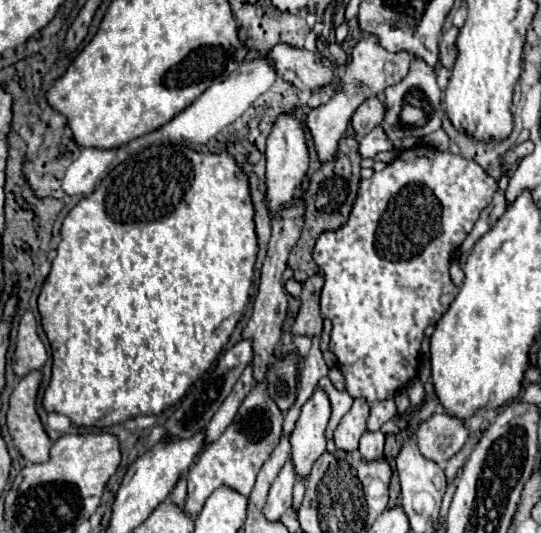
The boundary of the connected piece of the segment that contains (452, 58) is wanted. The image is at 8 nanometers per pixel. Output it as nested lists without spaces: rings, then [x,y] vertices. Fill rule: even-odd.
[[[452,26],[448,32],[444,32],[440,36],[440,64],[446,66],[446,68],[452,68],[454,62],[456,62],[456,56],[458,56],[458,50],[456,50],[456,38],[458,38],[458,28]]]

